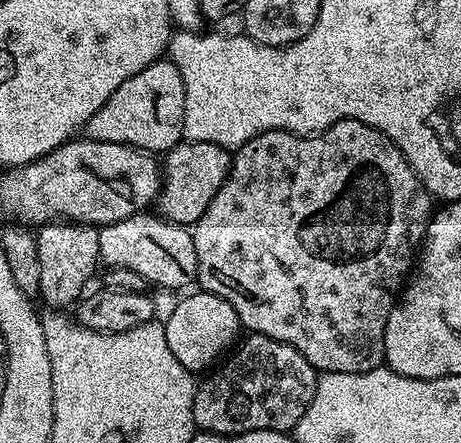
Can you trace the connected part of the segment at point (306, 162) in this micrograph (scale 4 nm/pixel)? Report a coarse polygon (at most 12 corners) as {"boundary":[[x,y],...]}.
{"boundary":[[344,118],[236,147],[197,282],[318,372],[385,362],[429,191]]}

